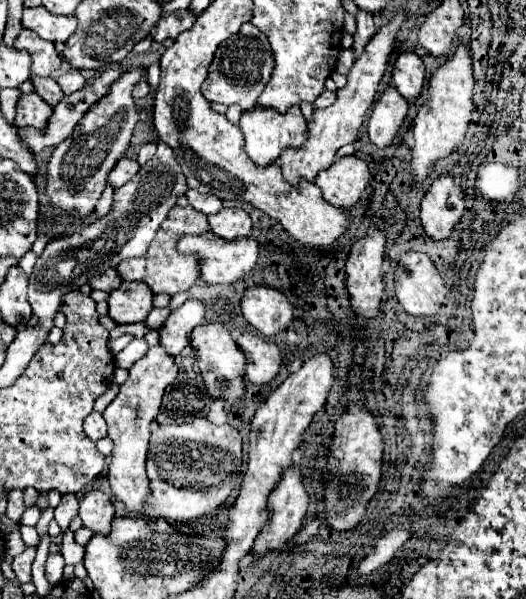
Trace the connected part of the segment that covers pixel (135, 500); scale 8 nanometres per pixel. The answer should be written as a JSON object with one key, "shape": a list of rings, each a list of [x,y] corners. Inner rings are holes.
{"shape":[[[147,350],[147,354],[129,368],[127,382],[119,386],[119,394],[103,412],[103,418],[109,426],[109,438],[115,444],[113,460],[107,474],[109,488],[113,496],[133,514],[143,514],[145,504],[151,498],[149,478],[145,472],[151,424],[161,408],[165,388],[175,382],[178,370],[175,358],[169,356],[165,350]]]}

